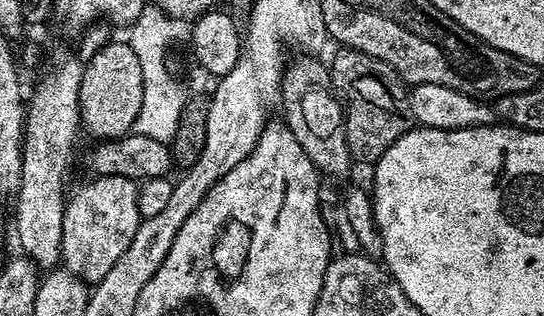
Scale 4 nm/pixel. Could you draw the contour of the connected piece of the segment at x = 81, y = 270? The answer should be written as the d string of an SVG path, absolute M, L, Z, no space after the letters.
M100 176L92 179L92 184L87 184L75 197L66 201L63 209L63 255L61 264L68 272L72 272L79 280L88 286L98 284L109 270L129 250L129 244L133 242L133 236L139 229L139 189L136 181L120 176Z

